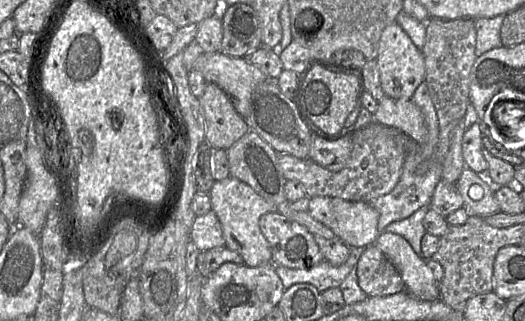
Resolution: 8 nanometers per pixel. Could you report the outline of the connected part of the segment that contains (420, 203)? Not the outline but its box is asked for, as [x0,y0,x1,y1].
[370,80,441,234]

